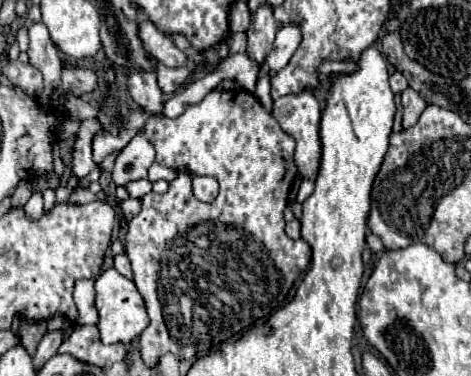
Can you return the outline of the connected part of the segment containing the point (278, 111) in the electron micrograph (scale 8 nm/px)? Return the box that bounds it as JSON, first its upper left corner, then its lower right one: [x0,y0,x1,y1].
[273,91,321,181]

